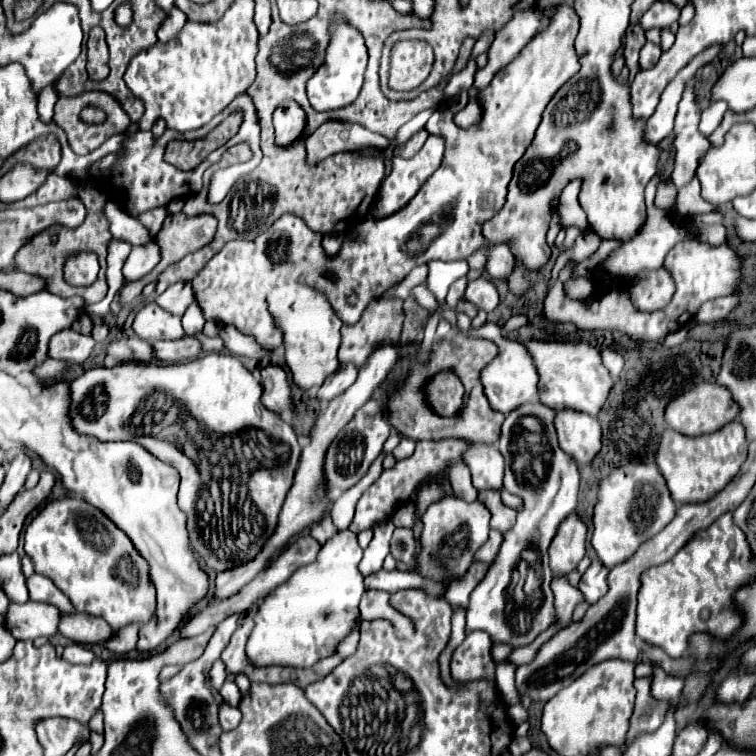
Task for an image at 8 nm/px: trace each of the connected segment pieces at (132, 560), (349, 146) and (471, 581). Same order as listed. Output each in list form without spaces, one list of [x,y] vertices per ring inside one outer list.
[[[57,499],[47,503],[25,529],[25,553],[35,565],[35,573],[49,577],[75,605],[77,611],[99,615],[113,627],[121,629],[131,621],[149,621],[155,611],[155,589],[149,583],[147,561],[135,551],[131,539],[117,529],[99,509],[83,499]]]
[[[327,121],[305,139],[307,163],[317,165],[325,157],[339,151],[357,151],[361,147],[387,147],[389,141],[357,123]]]
[[[473,563],[461,577],[457,579],[451,579],[447,583],[447,591],[445,591],[445,599],[453,605],[453,607],[461,607],[465,609],[469,601],[469,595],[471,591],[477,587],[477,583],[485,577],[487,573],[487,567],[485,563]]]

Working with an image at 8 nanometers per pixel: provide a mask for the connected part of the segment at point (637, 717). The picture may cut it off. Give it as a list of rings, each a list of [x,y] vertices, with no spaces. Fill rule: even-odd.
[[[651,677],[635,679],[635,689],[637,689],[637,701],[631,717],[631,729],[627,733],[627,743],[631,743],[639,733],[657,729],[663,723],[665,713],[669,709],[667,703],[661,703],[651,697]]]

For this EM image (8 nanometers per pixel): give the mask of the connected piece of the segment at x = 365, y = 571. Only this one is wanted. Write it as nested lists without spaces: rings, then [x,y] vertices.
[[[383,521],[381,525],[375,525],[373,531],[375,531],[375,537],[369,543],[369,547],[365,549],[365,555],[359,563],[359,571],[363,577],[367,577],[383,567],[383,559],[389,555],[389,541],[395,531],[395,525],[391,521]]]

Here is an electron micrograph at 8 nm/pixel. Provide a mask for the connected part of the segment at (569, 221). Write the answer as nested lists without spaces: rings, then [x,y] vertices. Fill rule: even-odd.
[[[573,179],[561,193],[561,199],[559,199],[559,205],[557,205],[557,215],[559,215],[559,223],[561,227],[569,227],[569,225],[575,225],[579,227],[581,231],[585,231],[589,227],[587,219],[585,219],[585,213],[577,201],[577,195],[579,195],[579,189],[581,189],[581,179]]]

